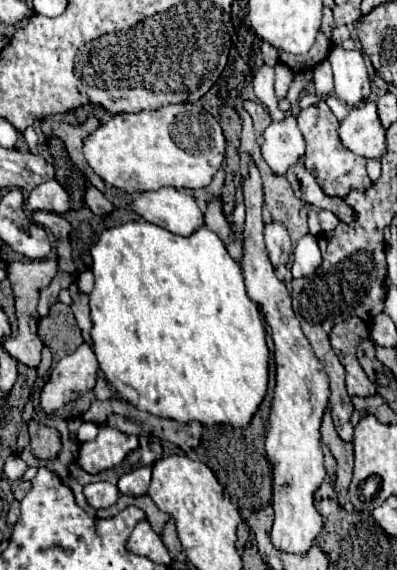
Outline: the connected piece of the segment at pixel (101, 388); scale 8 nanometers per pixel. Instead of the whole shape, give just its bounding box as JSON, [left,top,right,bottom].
[93,372,113,400]

